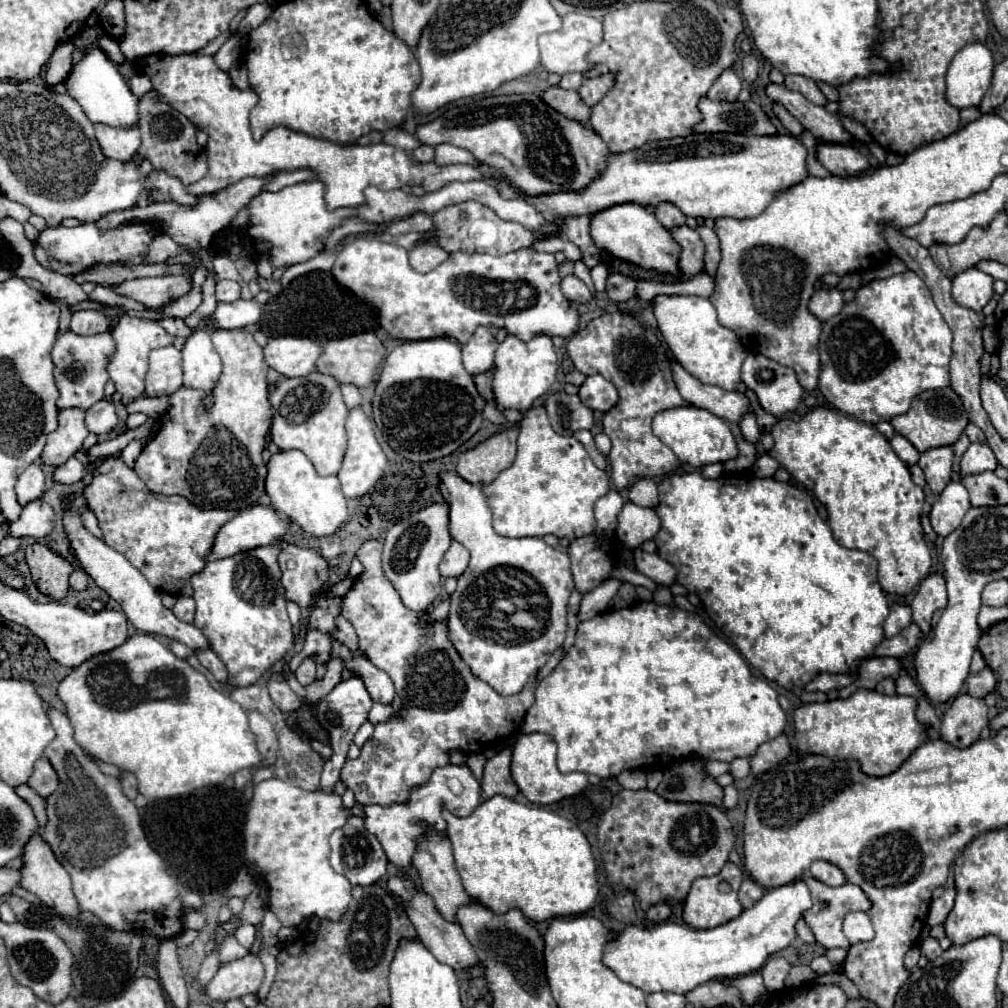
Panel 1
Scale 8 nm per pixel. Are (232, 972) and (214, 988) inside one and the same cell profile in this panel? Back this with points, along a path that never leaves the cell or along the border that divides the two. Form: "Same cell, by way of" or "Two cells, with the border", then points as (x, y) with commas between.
Same cell, by way of (222, 979)

